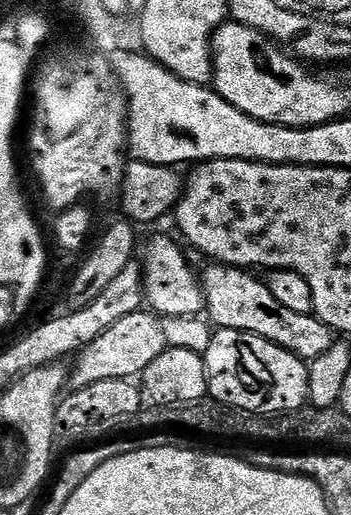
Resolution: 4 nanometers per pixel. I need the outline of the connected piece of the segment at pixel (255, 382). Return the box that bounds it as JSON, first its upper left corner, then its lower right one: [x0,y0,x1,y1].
[203,328,309,413]

